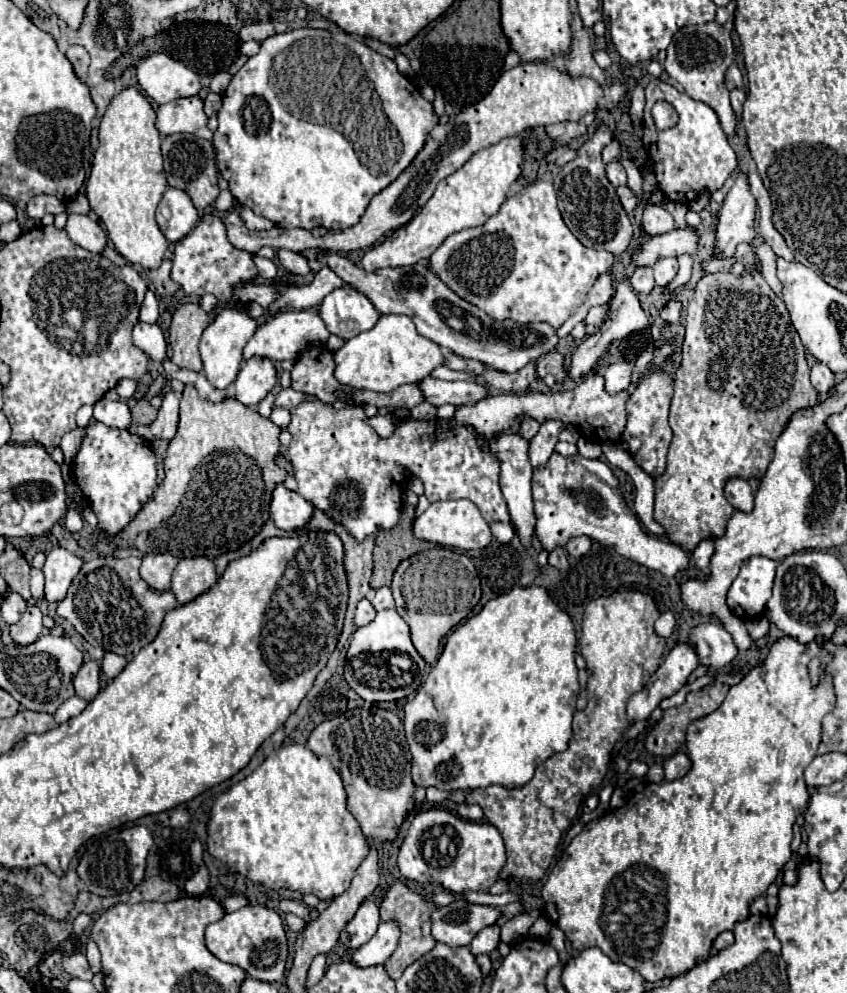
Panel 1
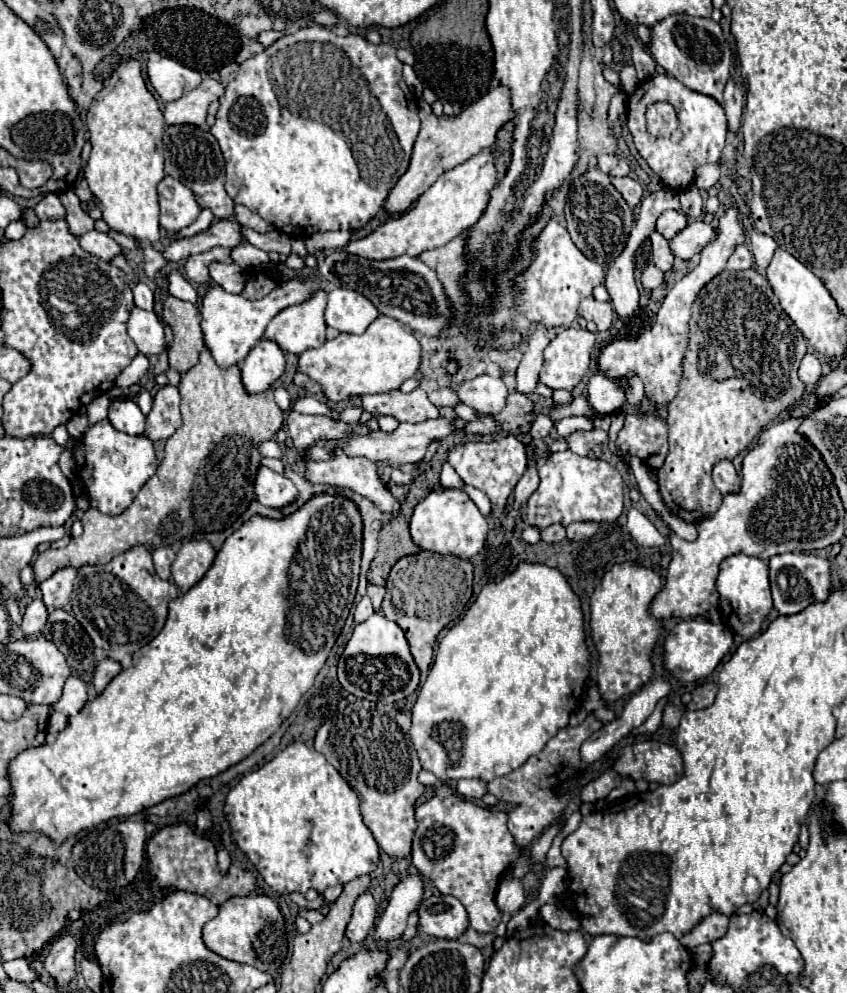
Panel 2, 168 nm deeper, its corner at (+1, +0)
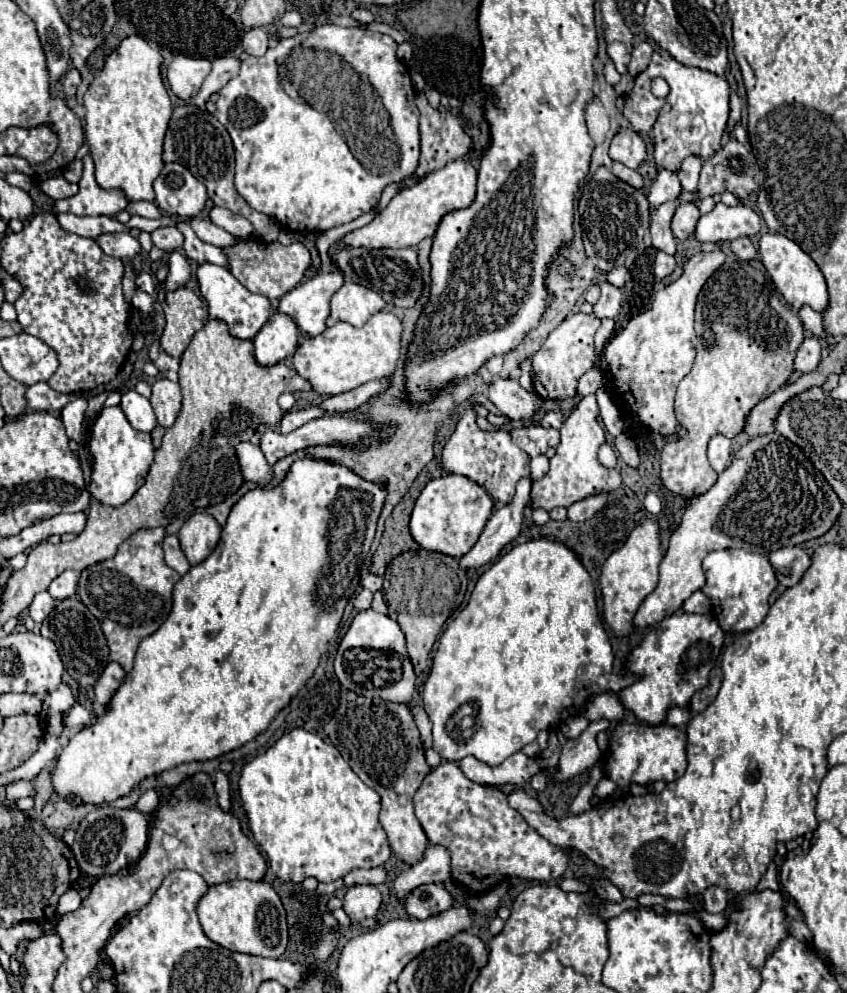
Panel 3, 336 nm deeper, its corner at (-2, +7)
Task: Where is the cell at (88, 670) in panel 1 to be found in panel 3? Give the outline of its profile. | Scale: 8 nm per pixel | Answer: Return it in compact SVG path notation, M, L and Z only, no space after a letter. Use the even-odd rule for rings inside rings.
M61 684L55 692L47 694L43 702L43 712L41 718L45 722L45 732L53 736L61 736L63 732L63 714L75 704L75 696L69 686Z

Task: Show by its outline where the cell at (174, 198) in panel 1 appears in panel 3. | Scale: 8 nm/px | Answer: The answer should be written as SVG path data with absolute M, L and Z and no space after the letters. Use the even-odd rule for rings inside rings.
M165 164L159 178L155 180L157 206L169 216L193 218L197 216L205 202L205 186L181 164Z

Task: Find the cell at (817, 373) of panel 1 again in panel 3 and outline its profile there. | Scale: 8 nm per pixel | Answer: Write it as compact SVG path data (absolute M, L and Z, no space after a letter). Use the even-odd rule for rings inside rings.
M811 336L801 342L793 368L799 372L811 372L817 368L819 360L821 360L821 346L819 346L819 340L815 336Z

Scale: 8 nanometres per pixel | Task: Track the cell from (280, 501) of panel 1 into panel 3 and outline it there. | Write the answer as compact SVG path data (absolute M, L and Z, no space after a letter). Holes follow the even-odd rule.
M239 442L235 446L235 456L239 458L239 468L243 470L245 480L251 480L261 486L271 482L271 466L267 464L259 446L253 446L251 442Z

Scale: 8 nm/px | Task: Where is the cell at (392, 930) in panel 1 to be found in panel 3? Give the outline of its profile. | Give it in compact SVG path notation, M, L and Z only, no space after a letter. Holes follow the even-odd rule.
M427 846L425 856L421 862L405 870L397 880L395 880L395 892L399 898L407 898L407 894L427 882L447 882L451 878L451 856L447 854L445 846Z

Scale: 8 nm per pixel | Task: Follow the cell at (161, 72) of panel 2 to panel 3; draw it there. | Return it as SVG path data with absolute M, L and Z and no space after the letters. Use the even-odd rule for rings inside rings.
M183 54L175 56L167 72L171 92L183 100L193 98L199 92L209 72L211 72L211 62L207 58L189 58Z

